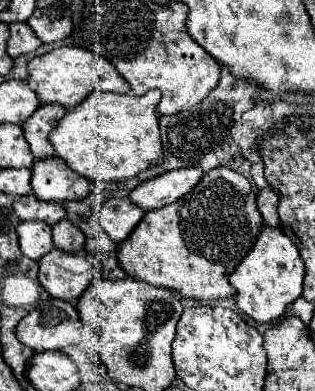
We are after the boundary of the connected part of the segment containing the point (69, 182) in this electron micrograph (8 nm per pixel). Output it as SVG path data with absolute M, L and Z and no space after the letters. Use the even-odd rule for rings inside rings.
M39 160L31 168L33 194L43 202L83 200L91 192L91 180L73 172L63 160Z

